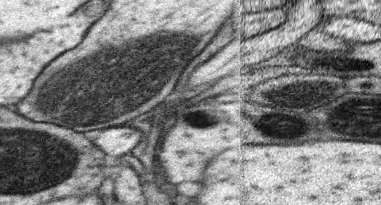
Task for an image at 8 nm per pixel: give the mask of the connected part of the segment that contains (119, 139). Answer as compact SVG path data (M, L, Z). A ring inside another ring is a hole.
M113 126L97 130L97 136L93 138L94 145L109 156L124 155L129 153L133 146L141 140L143 132L135 128L125 126Z

